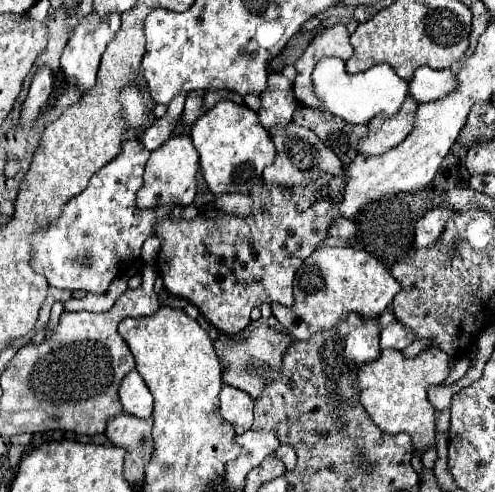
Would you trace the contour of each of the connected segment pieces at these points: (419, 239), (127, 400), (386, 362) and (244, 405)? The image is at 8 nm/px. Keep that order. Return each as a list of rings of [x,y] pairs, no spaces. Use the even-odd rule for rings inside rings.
[[[439,207],[425,213],[415,227],[415,247],[421,247],[421,249],[431,247],[439,239],[439,235],[445,231],[445,225],[453,213],[455,211],[449,207]]]
[[[137,371],[125,375],[119,387],[119,397],[123,403],[123,411],[135,417],[151,417],[153,413],[153,395],[145,385],[143,377]]]
[[[427,347],[415,357],[405,357],[397,349],[383,349],[383,355],[359,369],[361,405],[369,411],[373,423],[385,433],[409,433],[413,447],[425,451],[435,445],[435,409],[427,399],[427,389],[439,385],[449,375],[449,355]]]
[[[223,385],[219,409],[221,409],[221,415],[227,419],[227,423],[233,425],[237,435],[251,429],[251,423],[253,423],[253,399],[245,391],[233,389],[231,385]]]

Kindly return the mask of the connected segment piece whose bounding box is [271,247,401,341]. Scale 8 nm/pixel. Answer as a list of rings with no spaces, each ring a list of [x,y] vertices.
[[[323,247],[311,253],[311,257],[305,259],[305,263],[295,273],[295,303],[291,307],[285,305],[271,305],[273,315],[277,321],[285,327],[285,331],[293,339],[309,339],[317,331],[325,331],[337,321],[345,319],[349,313],[357,313],[359,317],[379,317],[385,309],[391,307],[393,297],[401,291],[401,285],[395,281],[389,269],[383,267],[375,257],[371,257],[365,249],[355,247]]]

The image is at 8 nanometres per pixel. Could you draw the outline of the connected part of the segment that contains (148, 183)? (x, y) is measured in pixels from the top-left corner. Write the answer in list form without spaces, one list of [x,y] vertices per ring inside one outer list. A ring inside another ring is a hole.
[[[187,133],[171,135],[167,143],[163,143],[157,151],[153,151],[147,161],[145,175],[143,175],[145,183],[143,183],[143,189],[139,189],[137,193],[137,207],[151,209],[157,205],[165,205],[173,199],[177,199],[183,207],[191,205],[197,191],[197,179],[195,179],[197,169],[199,169],[199,155],[193,147],[191,137]]]

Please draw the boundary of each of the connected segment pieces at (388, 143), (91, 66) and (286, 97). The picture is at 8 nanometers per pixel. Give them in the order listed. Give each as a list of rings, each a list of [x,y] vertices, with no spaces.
[[[407,95],[397,115],[391,115],[389,119],[373,119],[373,123],[369,123],[369,137],[359,143],[359,153],[381,155],[399,145],[413,129],[413,113],[417,107],[419,103]]]
[[[93,13],[83,17],[83,21],[79,21],[79,25],[75,27],[75,31],[61,55],[61,71],[67,77],[67,81],[73,83],[81,93],[87,93],[95,85],[95,75],[97,75],[97,69],[101,63],[101,55],[103,55],[105,47],[109,45],[109,41],[119,31],[119,27],[121,27],[119,15],[109,15],[107,19],[97,19],[97,15],[93,15]]]
[[[271,73],[269,89],[265,91],[265,95],[261,95],[261,101],[259,121],[267,131],[271,131],[273,127],[281,129],[293,119],[297,99],[291,81],[281,73]]]

